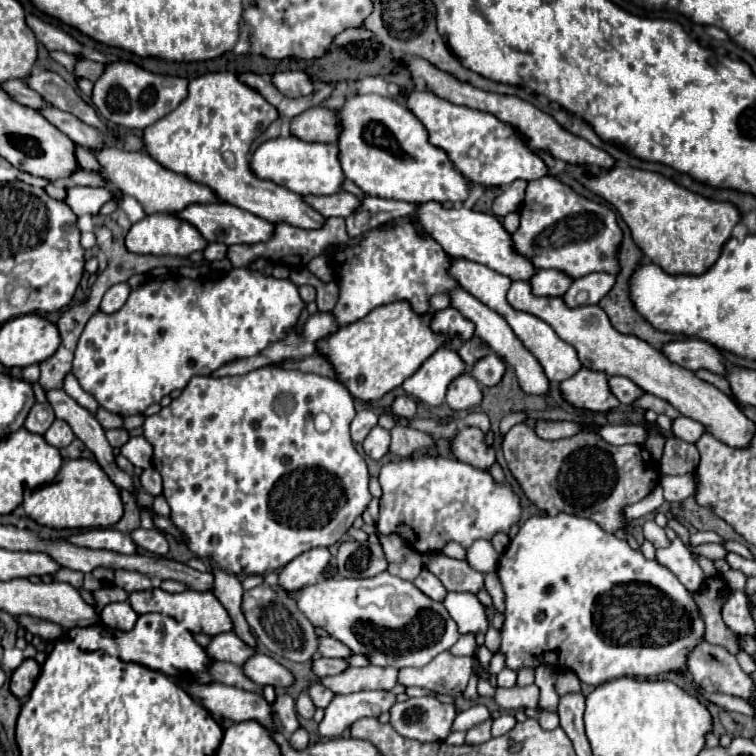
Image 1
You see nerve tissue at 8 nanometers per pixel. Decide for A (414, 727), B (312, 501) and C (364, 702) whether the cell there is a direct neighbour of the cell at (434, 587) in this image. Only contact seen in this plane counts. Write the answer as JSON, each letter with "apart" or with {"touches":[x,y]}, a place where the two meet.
{"A":"apart","B":"apart","C":"apart"}

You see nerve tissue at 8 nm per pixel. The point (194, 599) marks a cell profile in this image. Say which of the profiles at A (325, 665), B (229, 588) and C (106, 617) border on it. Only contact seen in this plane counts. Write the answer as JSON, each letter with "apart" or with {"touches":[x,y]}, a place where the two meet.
{"A":"apart","B":{"touches":[223,608]},"C":{"touches":[132,608]}}

